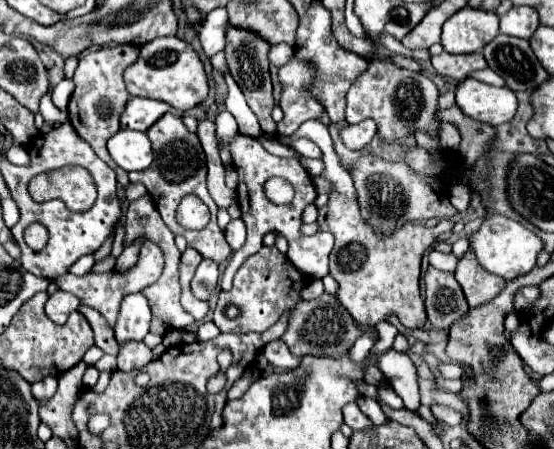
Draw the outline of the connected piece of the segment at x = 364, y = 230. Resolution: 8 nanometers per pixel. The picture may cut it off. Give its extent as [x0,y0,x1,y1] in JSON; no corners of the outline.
[279,120,454,328]

